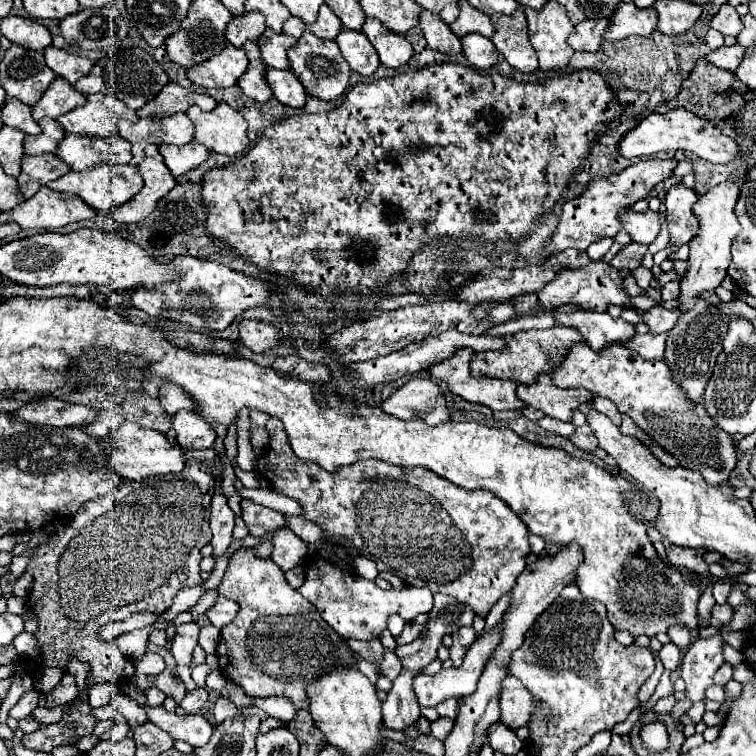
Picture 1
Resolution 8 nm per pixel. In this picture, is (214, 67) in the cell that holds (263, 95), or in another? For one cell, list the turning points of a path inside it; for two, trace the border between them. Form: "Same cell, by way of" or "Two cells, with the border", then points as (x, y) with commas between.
Two cells, with the border (237, 85), (239, 78), (241, 78), (241, 76), (245, 74), (249, 65), (247, 55), (245, 54), (243, 47)

